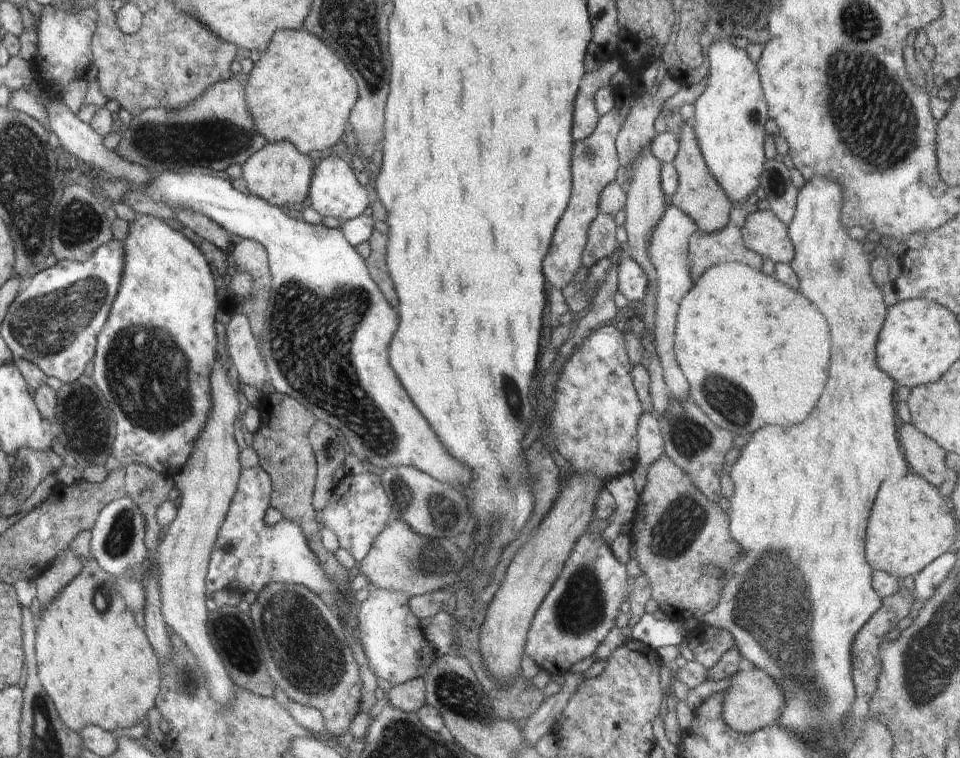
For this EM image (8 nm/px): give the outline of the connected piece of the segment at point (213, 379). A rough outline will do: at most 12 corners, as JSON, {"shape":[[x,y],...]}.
{"shape":[[218,358],[212,410],[173,474],[156,550],[164,622],[210,696],[235,684],[207,629],[206,575],[241,473],[240,404]]}

